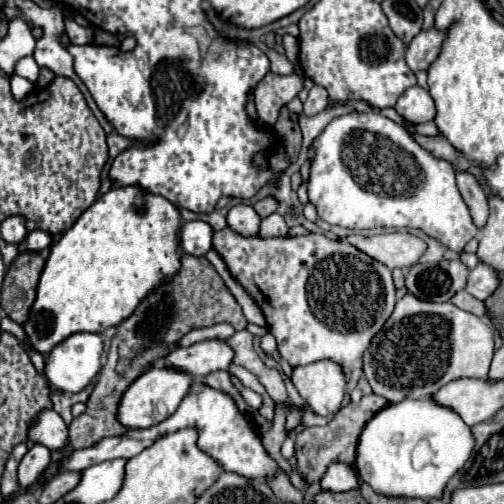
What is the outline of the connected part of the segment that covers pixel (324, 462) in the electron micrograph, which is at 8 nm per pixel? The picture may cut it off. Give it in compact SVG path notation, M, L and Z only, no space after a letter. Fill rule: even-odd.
M369 394L363 396L361 402L349 402L345 404L327 426L315 426L315 428L305 428L303 432L297 434L295 438L295 470L311 484L311 482L319 482L321 476L325 474L327 466L331 462L347 462L353 464L355 460L355 448L357 448L357 440L359 434L363 430L363 426L381 410L387 406L387 400L383 396L377 394Z

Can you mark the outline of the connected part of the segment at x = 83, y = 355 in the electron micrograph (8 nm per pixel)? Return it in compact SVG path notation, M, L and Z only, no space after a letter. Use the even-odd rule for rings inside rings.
M93 332L73 334L67 340L63 340L59 346L55 346L51 350L51 354L47 354L45 378L49 380L53 390L61 390L61 392L69 392L69 394L81 392L101 370L101 354L103 354L101 334L93 334Z

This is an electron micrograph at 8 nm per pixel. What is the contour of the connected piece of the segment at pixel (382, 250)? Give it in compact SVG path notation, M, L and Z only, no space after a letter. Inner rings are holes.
M393 232L381 236L349 236L345 240L391 270L417 264L427 250L425 240L409 232Z

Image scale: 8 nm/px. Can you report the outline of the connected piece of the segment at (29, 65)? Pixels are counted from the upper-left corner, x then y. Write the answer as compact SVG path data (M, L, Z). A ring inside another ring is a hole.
M25 56L25 58L21 58L21 60L17 62L17 66L15 66L15 74L19 74L19 76L27 78L29 82L37 84L39 66L37 66L37 62L35 62L31 56Z

